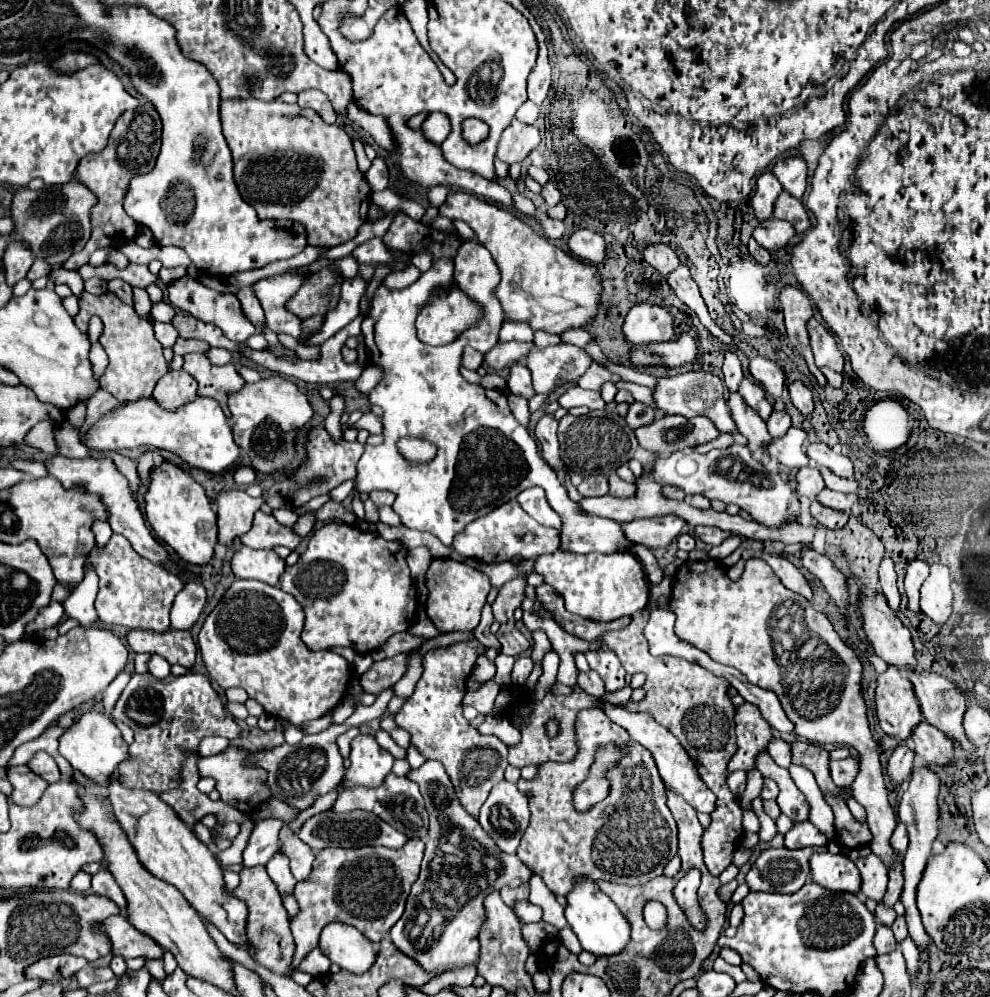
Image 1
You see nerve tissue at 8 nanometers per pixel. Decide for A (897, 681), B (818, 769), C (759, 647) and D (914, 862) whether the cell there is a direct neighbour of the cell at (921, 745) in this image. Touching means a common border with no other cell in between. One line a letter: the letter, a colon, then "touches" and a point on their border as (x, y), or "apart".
A: touches (912, 730)
B: apart
C: apart
D: touches (925, 763)

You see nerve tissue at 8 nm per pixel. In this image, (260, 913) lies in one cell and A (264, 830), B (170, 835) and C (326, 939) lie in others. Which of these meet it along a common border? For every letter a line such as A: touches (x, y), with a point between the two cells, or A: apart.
A: touches (255, 865)
B: touches (246, 915)
C: apart

